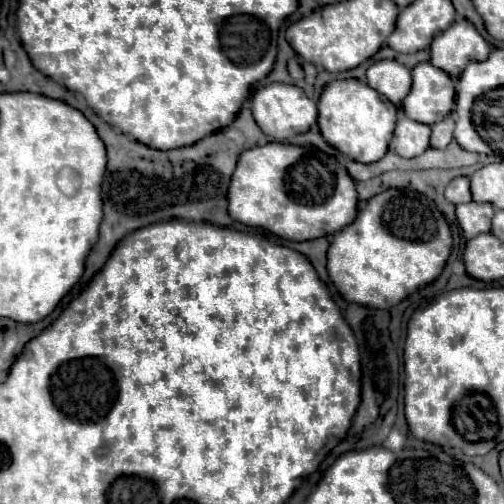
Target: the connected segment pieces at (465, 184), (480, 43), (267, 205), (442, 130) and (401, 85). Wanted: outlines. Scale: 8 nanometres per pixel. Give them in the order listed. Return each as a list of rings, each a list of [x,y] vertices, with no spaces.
[[[454,178],[444,192],[446,200],[452,204],[462,204],[462,202],[470,202],[472,194],[470,194],[470,180],[468,178]]]
[[[458,18],[446,32],[432,40],[430,64],[448,76],[460,76],[468,62],[482,62],[490,54],[490,44],[464,18]]]
[[[268,142],[244,150],[238,158],[238,166],[232,174],[228,188],[228,214],[232,220],[252,228],[264,228],[276,236],[304,242],[320,236],[330,236],[342,230],[358,212],[358,194],[354,180],[350,180],[346,168],[332,156],[316,150],[282,142]]]
[[[448,116],[446,120],[440,120],[438,124],[432,124],[432,136],[430,136],[430,146],[432,148],[446,148],[452,142],[452,132],[454,132],[454,120]]]
[[[380,60],[374,62],[368,72],[368,86],[372,86],[376,92],[384,94],[390,102],[396,106],[402,104],[402,98],[410,90],[412,74],[406,66],[394,62],[394,60]]]

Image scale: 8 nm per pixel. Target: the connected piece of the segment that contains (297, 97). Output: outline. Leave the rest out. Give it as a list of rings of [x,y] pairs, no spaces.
[[[274,82],[274,84],[262,86],[254,92],[252,114],[254,114],[254,120],[264,134],[268,134],[276,140],[284,140],[284,138],[290,138],[290,136],[296,136],[296,134],[310,130],[310,126],[316,124],[318,110],[316,110],[316,102],[312,102],[304,94],[304,90],[300,90],[298,86]]]

